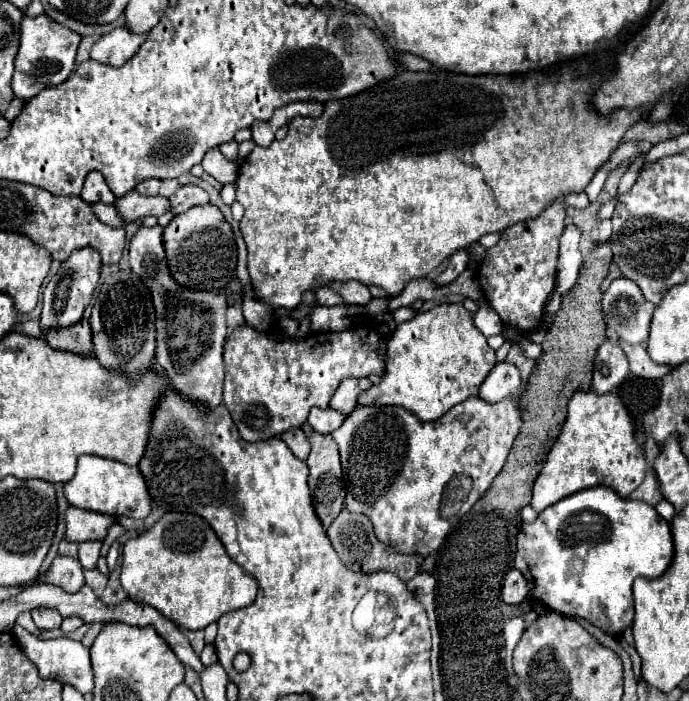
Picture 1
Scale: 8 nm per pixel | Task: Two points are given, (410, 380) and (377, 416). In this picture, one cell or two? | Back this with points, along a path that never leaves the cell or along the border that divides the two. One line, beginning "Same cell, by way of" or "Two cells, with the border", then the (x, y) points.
Two cells, with the border (357, 404), (402, 406), (420, 421), (428, 422), (439, 419), (454, 405), (463, 403), (466, 399), (479, 396)

